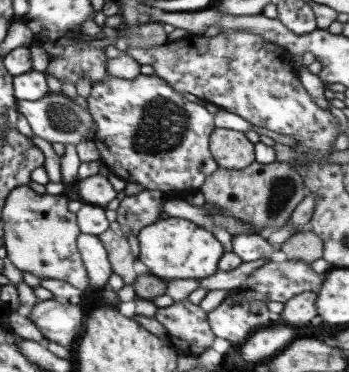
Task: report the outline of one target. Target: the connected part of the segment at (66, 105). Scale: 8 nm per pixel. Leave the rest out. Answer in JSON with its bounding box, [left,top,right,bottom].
[16,92,93,145]

